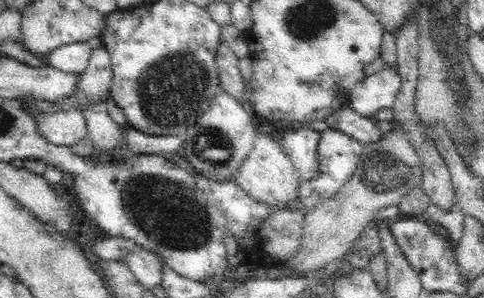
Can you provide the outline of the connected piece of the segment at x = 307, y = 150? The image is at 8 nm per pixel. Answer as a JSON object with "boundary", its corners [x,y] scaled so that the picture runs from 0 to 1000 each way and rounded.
{"boundary":[[[624,423],[614,436],[595,436],[572,463],[583,480],[585,510],[595,520],[616,570],[620,611],[636,611],[657,587],[661,443]]]}

